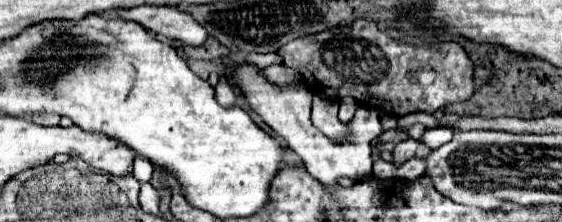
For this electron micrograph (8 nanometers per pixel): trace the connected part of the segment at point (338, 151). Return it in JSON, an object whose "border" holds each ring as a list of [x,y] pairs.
{"border":[[[243,61],[239,67],[229,69],[229,77],[233,79],[233,83],[241,89],[241,95],[245,97],[247,105],[279,135],[287,141],[287,145],[303,159],[303,165],[307,167],[307,171],[321,181],[323,185],[337,185],[337,181],[341,177],[349,177],[353,181],[371,175],[371,139],[379,137],[381,131],[381,123],[379,123],[379,115],[375,109],[369,107],[359,107],[355,117],[347,123],[349,127],[349,139],[341,139],[341,143],[333,143],[333,139],[325,137],[321,131],[317,131],[317,127],[313,127],[309,113],[311,113],[311,91],[299,83],[299,85],[275,85],[271,83],[263,71],[253,65]]]}

